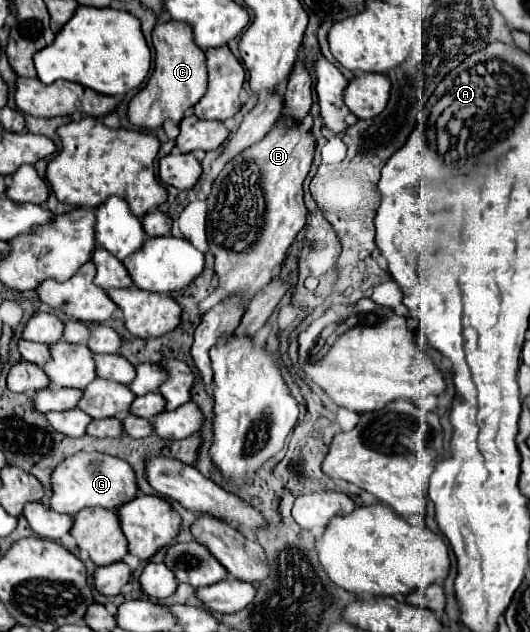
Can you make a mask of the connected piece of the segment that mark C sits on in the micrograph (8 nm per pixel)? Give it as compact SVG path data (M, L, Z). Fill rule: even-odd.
M164 22L154 26L154 72L146 86L128 104L128 122L138 128L162 128L166 120L178 124L184 112L206 94L204 52L192 42L192 30L182 22Z

